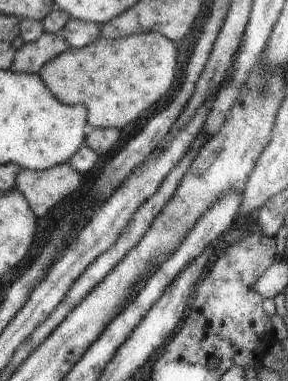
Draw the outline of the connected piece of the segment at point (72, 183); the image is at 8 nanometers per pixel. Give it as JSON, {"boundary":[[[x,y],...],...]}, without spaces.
{"boundary":[[[70,162],[46,170],[24,169],[18,176],[17,189],[27,193],[27,201],[35,205],[35,213],[45,217],[59,201],[81,189],[83,177]]]}

